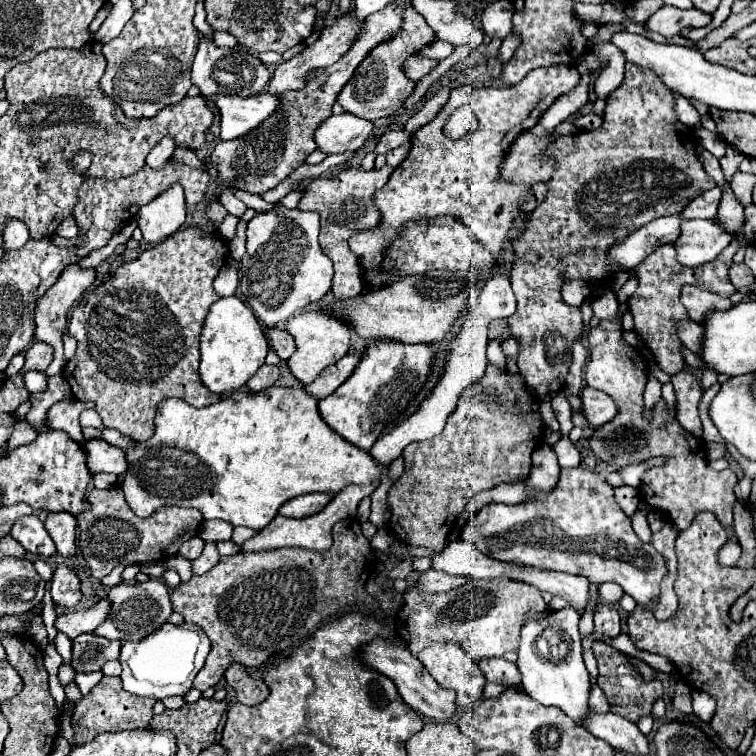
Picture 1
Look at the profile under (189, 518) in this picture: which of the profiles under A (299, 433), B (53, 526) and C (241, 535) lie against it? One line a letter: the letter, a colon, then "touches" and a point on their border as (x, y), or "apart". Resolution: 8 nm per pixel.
A: touches (157, 509)
B: touches (76, 531)
C: apart

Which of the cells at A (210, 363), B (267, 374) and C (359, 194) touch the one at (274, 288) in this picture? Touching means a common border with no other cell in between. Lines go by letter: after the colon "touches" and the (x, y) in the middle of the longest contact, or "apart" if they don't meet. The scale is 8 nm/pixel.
A: touches (249, 307)
B: apart
C: touches (331, 262)

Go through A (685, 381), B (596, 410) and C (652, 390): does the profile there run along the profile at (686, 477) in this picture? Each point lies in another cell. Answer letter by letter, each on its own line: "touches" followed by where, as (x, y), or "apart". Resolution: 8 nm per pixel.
A: touches (684, 428)
B: touches (612, 399)
C: touches (643, 394)

